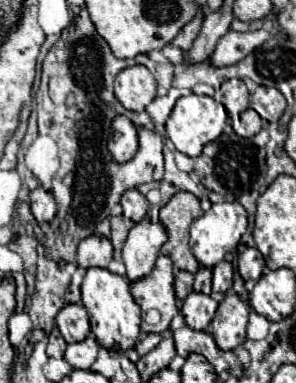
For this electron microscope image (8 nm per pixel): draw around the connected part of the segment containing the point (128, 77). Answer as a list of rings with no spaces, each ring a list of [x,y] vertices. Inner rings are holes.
[[[134,65],[118,73],[114,81],[116,99],[130,111],[144,111],[156,97],[156,81],[144,65]]]

